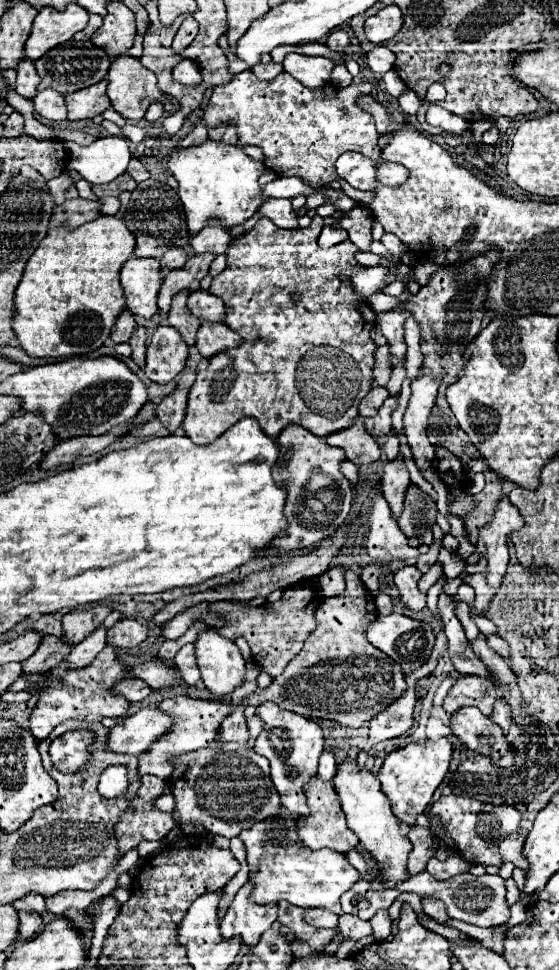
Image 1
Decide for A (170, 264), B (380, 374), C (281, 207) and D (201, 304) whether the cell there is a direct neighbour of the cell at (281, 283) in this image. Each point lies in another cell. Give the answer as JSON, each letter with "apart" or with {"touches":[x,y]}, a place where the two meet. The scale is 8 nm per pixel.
{"A":"apart","B":{"touches":[373,365]},"C":{"touches":[277,225]},"D":{"touches":[223,303]}}

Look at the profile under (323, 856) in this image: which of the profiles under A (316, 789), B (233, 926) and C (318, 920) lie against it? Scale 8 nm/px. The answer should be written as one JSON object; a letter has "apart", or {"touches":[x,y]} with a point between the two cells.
{"A":{"touches":[314,849]},"B":{"touches":[255,901]},"C":{"touches":[324,910]}}

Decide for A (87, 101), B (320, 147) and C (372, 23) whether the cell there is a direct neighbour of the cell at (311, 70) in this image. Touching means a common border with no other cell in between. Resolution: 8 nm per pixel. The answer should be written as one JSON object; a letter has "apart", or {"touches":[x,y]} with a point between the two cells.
{"A":"apart","B":{"touches":[303,83]},"C":"apart"}

